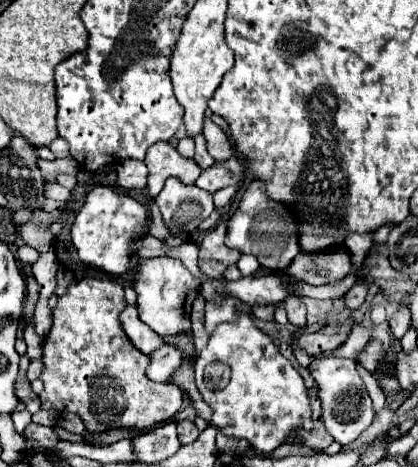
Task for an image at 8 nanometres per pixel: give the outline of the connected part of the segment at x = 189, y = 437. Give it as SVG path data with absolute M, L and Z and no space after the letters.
M179 421L177 423L177 433L179 433L179 441L183 445L189 445L189 443L195 443L197 437L199 437L199 429L195 427L193 421Z

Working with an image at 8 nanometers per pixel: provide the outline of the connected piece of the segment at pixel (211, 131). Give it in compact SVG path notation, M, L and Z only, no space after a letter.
M205 119L203 135L207 139L207 149L215 161L225 161L235 153L229 135L225 135L225 131L221 127L217 127L211 119Z

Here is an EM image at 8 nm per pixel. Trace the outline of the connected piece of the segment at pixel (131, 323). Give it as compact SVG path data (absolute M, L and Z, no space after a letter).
M127 305L127 309L123 311L123 329L127 331L127 337L131 339L131 343L147 355L165 345L165 339L139 319L137 305Z

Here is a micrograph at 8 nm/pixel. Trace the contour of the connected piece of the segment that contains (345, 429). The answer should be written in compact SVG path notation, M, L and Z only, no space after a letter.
M327 357L319 363L311 365L311 375L321 387L321 399L323 399L323 419L327 431L333 435L335 441L341 445L353 443L375 419L373 401L365 389L365 383L361 381L359 373L355 371L353 359L341 359L341 357Z

